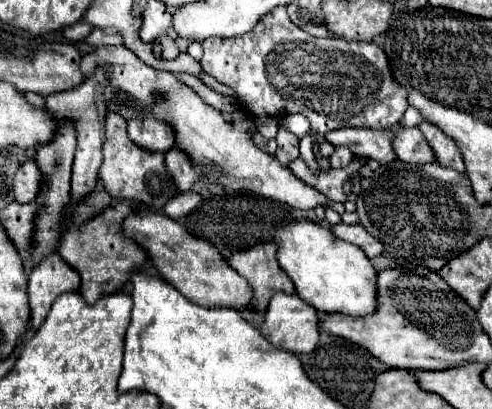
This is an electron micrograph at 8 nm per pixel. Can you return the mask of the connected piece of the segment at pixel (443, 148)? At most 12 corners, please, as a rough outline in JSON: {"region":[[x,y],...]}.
{"region":[[429,121],[419,129],[437,163],[463,173],[457,143]]}

